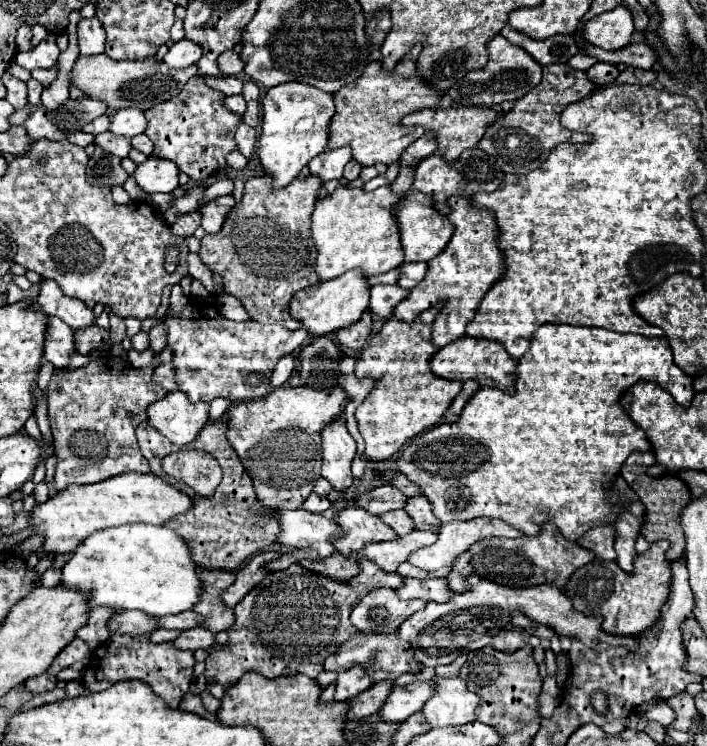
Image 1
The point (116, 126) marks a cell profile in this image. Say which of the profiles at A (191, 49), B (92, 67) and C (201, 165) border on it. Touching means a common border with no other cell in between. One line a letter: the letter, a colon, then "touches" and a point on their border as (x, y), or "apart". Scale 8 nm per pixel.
A: apart
B: touches (127, 107)
C: touches (147, 121)

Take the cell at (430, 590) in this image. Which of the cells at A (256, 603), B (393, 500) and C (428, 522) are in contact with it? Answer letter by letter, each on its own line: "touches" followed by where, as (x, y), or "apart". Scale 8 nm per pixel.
A: touches (401, 585)
B: apart
C: apart

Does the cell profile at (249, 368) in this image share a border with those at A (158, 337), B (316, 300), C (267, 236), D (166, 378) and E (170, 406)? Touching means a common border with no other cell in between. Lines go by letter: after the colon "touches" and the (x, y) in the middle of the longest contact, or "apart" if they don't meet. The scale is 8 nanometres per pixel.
A: touches (167, 332)
B: touches (307, 329)
C: touches (276, 322)
D: touches (175, 374)
E: touches (189, 399)

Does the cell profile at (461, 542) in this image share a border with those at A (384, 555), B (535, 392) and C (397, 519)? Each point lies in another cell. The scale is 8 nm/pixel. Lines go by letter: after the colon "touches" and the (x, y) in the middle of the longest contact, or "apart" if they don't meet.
A: touches (423, 547)
B: touches (488, 517)
C: apart

